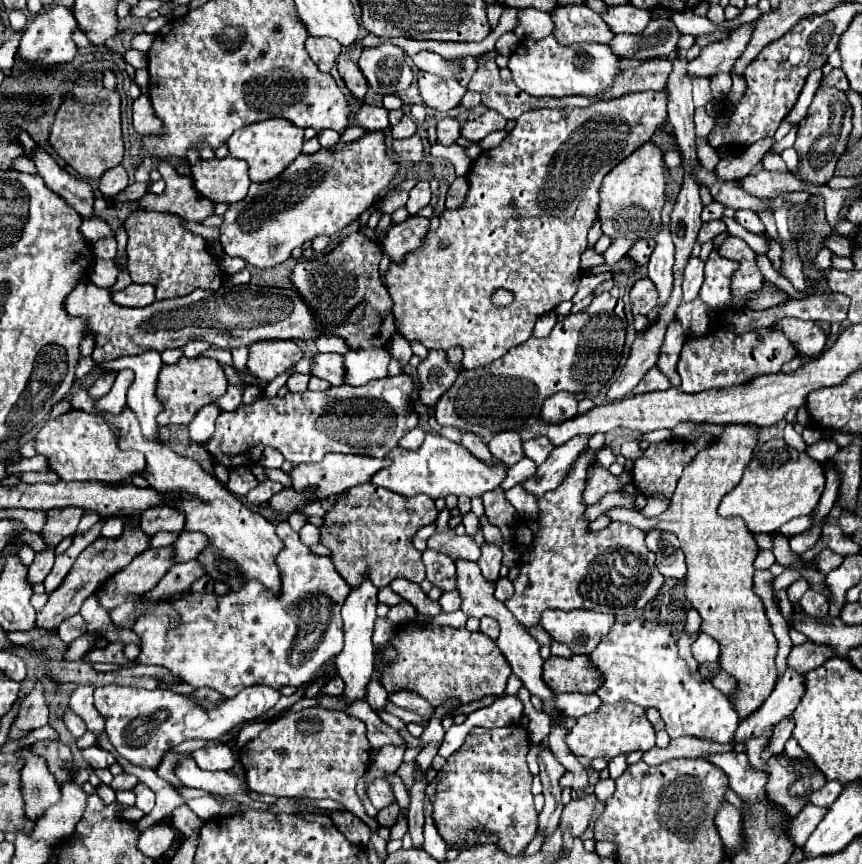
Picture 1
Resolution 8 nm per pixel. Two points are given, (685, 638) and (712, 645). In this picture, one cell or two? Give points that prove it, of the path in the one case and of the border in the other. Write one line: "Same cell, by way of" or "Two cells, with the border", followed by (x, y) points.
Two cells, with the border (699, 633), (698, 639), (692, 644), (691, 647), (693, 657), (698, 661), (699, 665)

